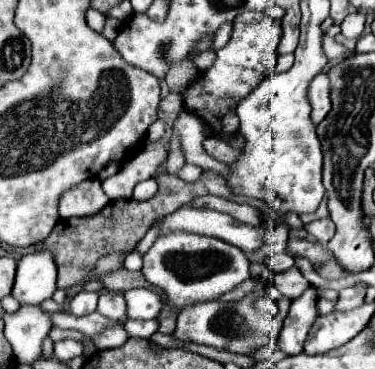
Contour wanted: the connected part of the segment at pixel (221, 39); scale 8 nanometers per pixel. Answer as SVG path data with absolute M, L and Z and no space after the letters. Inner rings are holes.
M232 22L224 23L217 33L214 35L213 46L211 49L213 51L217 51L221 47L223 47L228 41L232 31Z

